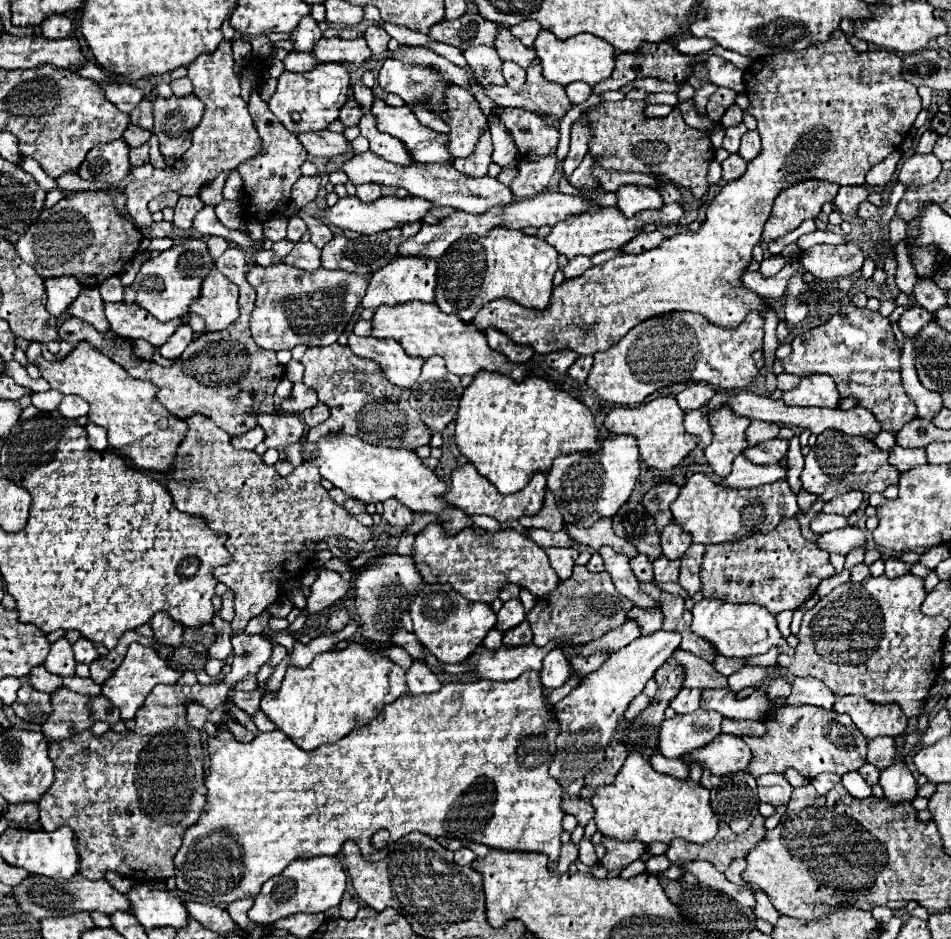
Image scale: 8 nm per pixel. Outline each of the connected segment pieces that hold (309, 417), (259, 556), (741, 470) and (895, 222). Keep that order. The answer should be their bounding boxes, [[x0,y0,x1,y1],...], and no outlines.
[[302,402,330,428],[166,416,370,630],[722,456,786,488],[890,215,907,244]]

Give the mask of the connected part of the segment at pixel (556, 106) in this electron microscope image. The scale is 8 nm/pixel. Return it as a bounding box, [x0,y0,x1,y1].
[482,60,572,122]

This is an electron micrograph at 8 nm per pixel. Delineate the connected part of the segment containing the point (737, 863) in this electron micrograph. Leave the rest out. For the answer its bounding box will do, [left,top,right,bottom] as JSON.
[724,858,748,886]

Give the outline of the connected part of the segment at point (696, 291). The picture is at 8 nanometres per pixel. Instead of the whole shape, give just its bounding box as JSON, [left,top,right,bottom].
[472,28,922,356]

